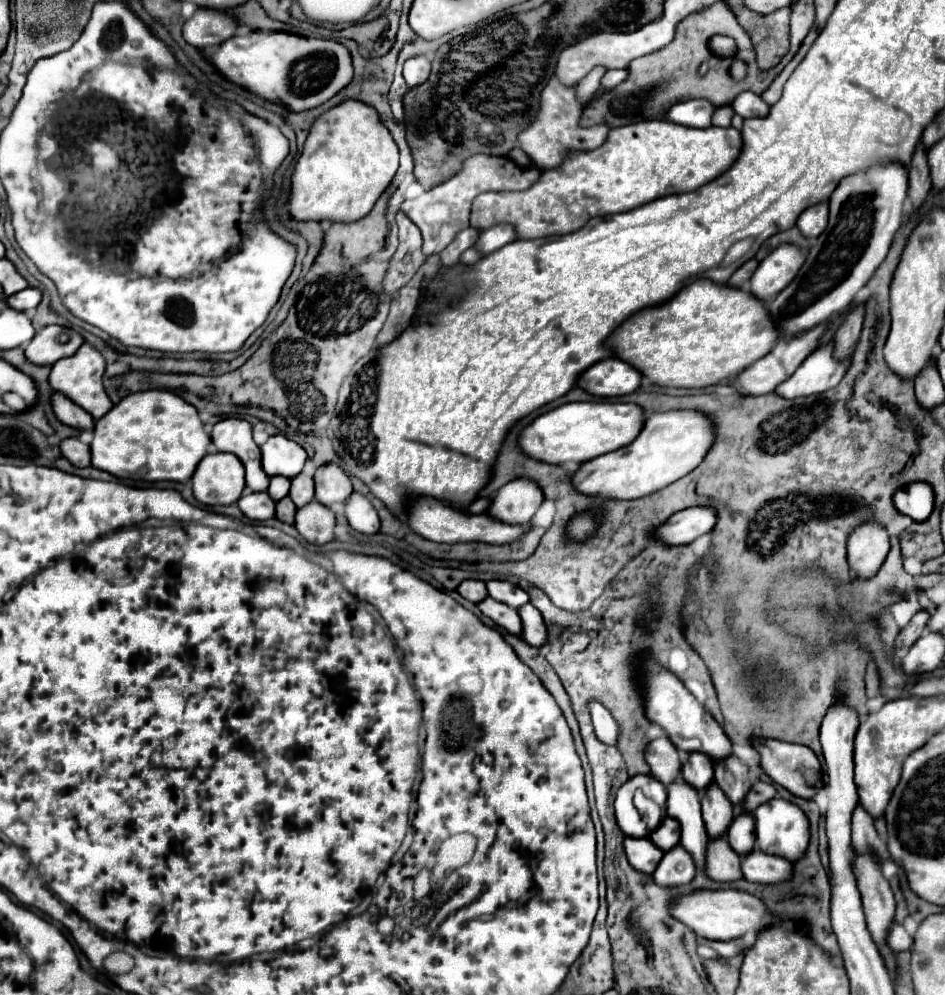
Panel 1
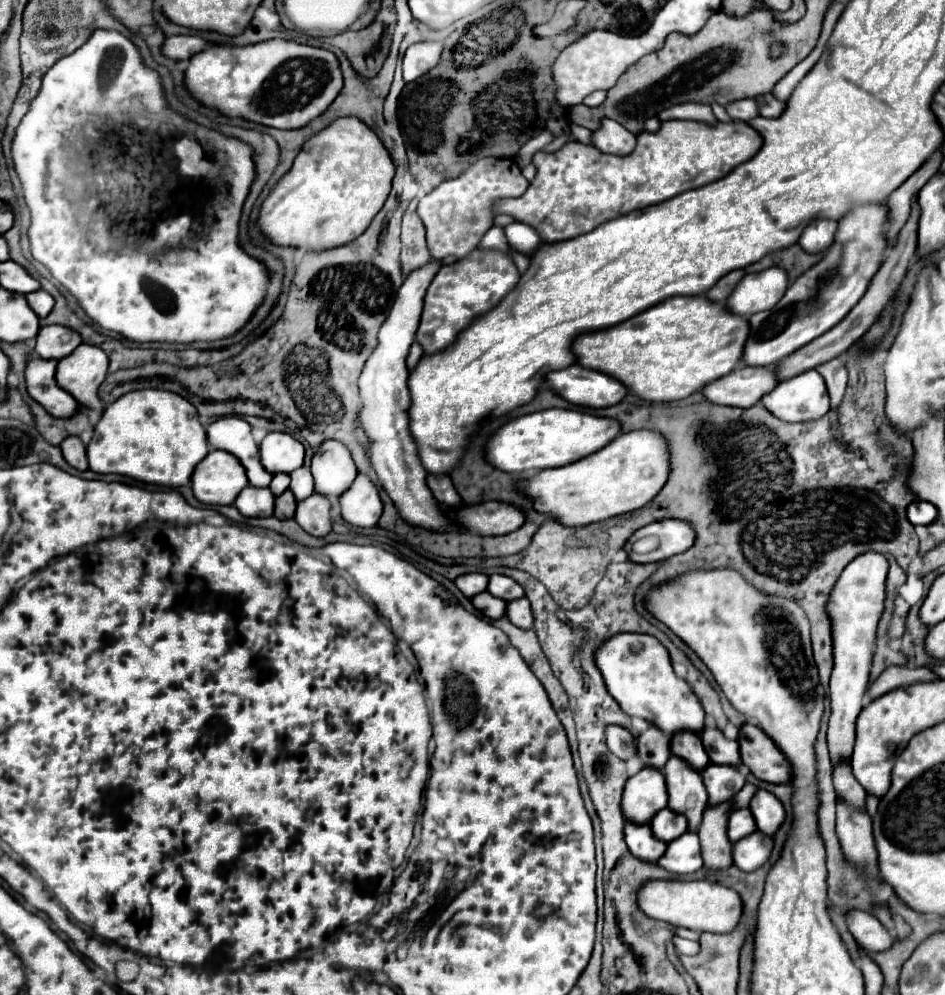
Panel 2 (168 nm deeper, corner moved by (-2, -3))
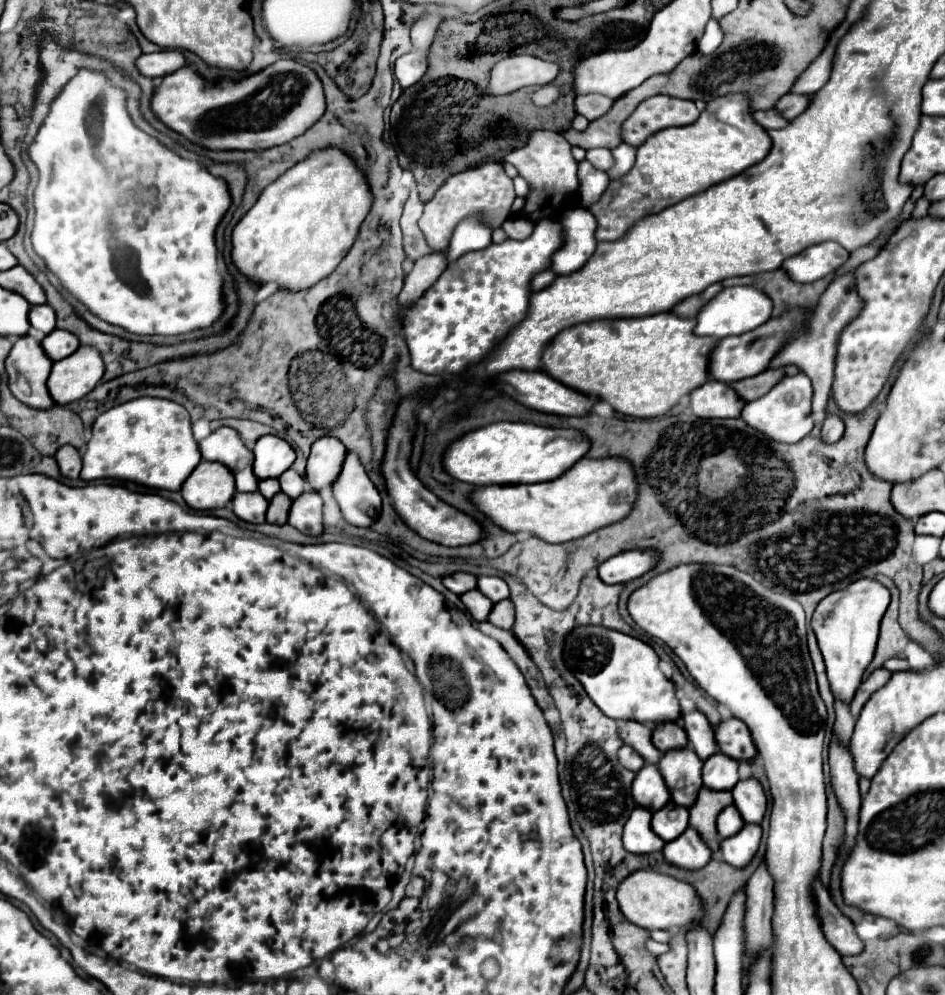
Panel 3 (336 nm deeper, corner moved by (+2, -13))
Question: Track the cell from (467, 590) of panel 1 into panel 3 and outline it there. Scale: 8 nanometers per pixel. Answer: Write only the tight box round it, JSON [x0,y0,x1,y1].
[442,572,478,596]

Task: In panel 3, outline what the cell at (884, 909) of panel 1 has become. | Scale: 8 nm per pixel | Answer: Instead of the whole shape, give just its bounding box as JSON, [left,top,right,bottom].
[830,740,860,818]

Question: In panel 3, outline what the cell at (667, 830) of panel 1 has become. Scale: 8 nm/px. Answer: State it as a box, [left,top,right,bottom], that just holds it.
[652,802,688,842]

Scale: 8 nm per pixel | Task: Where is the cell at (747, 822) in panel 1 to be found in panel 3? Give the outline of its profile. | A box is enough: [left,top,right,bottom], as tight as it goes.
[716,806,744,840]

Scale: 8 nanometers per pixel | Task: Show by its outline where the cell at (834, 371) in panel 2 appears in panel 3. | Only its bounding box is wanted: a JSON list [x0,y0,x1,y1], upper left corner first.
[822,414,844,442]

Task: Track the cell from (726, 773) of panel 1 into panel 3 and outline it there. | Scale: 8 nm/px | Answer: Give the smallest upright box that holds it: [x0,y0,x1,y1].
[682,710,718,760]

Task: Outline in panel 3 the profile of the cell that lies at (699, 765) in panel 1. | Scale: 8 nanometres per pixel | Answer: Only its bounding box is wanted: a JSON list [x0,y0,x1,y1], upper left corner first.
[652,724,688,752]

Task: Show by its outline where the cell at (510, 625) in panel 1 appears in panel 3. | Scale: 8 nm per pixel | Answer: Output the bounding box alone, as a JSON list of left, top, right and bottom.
[460,590,492,622]

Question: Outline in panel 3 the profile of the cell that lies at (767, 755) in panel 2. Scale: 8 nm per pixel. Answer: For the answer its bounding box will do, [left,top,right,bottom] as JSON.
[716,720,758,762]

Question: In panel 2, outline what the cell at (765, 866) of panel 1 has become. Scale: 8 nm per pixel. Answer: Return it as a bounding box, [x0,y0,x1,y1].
[732,830,772,872]

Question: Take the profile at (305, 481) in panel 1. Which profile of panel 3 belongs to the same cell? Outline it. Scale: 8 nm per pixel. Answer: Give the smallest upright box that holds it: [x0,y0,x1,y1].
[278,468,304,498]

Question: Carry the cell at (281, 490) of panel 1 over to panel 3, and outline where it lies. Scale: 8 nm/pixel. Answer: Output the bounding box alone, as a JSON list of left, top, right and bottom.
[258,478,280,500]

